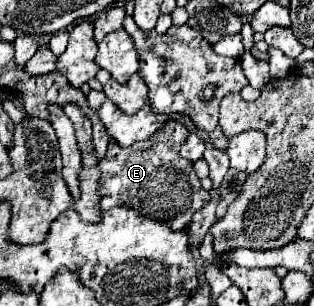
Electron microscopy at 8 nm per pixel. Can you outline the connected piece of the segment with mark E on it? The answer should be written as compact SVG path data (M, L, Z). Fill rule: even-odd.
M172 120L164 130L160 130L160 134L128 148L120 148L110 140L108 152L98 164L102 170L100 194L124 200L126 206L134 208L144 218L170 222L174 230L184 230L190 224L192 214L210 200L210 194L200 188L192 162L184 162L178 156L178 148L184 144L184 138L188 138L188 130L180 122Z

